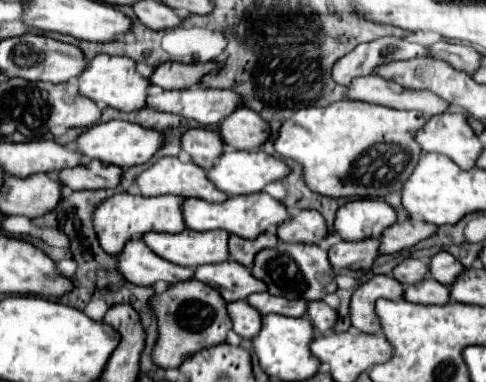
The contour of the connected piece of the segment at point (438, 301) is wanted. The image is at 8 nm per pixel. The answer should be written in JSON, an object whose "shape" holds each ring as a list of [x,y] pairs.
{"shape":[[[433,277],[423,279],[417,285],[405,287],[407,301],[411,303],[423,303],[423,305],[445,305],[449,303],[449,287],[443,283],[437,283]]]}

